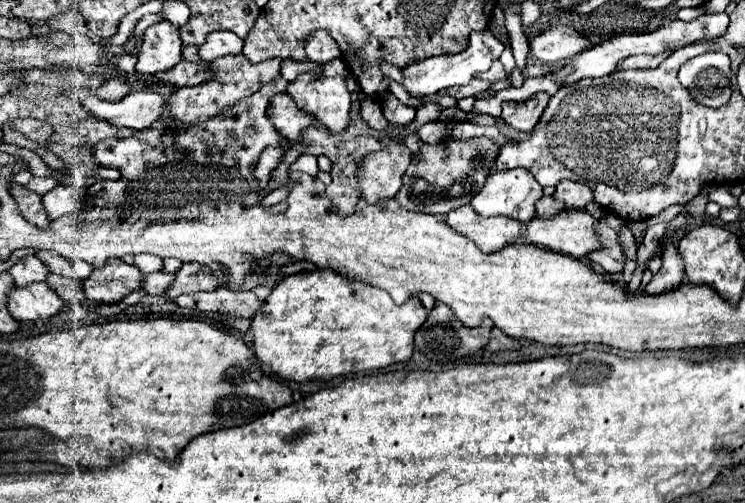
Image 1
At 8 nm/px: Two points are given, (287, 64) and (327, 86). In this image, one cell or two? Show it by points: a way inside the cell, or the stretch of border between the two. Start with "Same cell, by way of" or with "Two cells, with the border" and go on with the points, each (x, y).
Two cells, with the border (289, 82), (292, 83), (292, 81), (296, 81), (296, 79), (299, 79), (304, 73), (320, 75)

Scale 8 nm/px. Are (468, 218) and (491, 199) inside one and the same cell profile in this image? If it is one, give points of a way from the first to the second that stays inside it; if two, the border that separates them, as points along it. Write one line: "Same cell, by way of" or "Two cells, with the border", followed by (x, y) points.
Two cells, with the border (471, 204), (483, 217), (509, 217), (524, 224)

